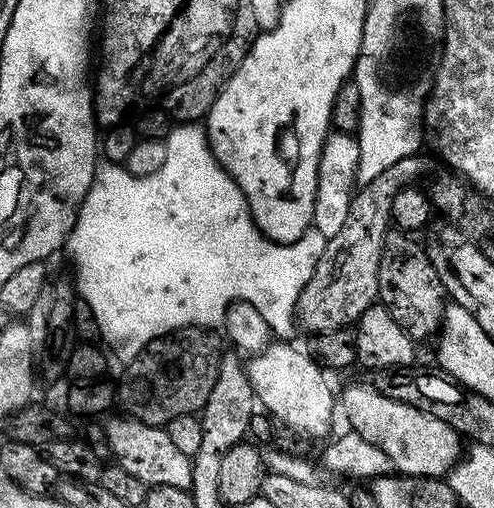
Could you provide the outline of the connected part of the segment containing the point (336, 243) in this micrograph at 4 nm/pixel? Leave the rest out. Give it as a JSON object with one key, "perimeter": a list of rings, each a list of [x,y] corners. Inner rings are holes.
{"perimeter":[[[416,153],[409,157],[401,157],[401,161],[389,165],[389,169],[385,169],[385,173],[380,173],[378,177],[373,177],[373,181],[362,184],[356,190],[345,225],[341,225],[340,231],[333,233],[333,237],[327,241],[325,249],[317,261],[317,269],[313,269],[313,277],[307,280],[305,289],[299,298],[297,323],[302,330],[304,327],[307,333],[316,333],[350,328],[352,325],[358,324],[359,318],[365,313],[365,309],[376,306],[379,298],[377,269],[381,269],[381,249],[385,245],[385,237],[392,226],[393,197],[397,197],[397,193],[402,187],[425,188],[427,194],[431,197],[432,204],[438,210],[440,207],[451,218],[448,220],[459,221],[455,219],[462,217],[463,202],[467,199],[469,187],[467,180],[462,175],[457,174],[456,171],[451,170],[450,167],[440,165],[434,154],[423,154]]]}

